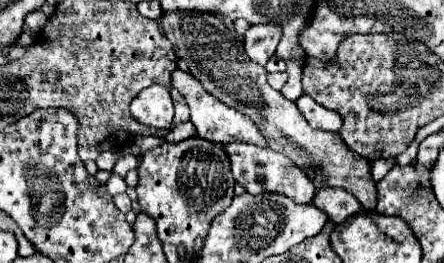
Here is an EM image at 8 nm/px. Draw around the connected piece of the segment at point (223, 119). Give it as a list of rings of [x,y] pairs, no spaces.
[[[180,70],[172,74],[172,88],[176,88],[184,98],[186,98],[186,104],[190,106],[190,122],[196,126],[196,134],[204,140],[212,140],[216,144],[230,144],[230,142],[246,142],[246,144],[256,144],[256,146],[268,146],[264,136],[260,136],[260,130],[256,128],[256,124],[240,114],[238,110],[226,106],[224,102],[220,102],[218,98],[214,98],[212,94],[208,94],[200,82],[190,76],[188,72]]]

